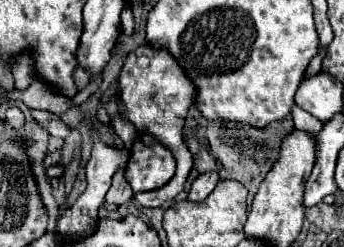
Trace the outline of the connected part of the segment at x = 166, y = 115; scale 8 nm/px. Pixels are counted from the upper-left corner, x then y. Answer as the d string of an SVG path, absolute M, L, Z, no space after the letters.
M141 46L137 52L127 54L125 64L119 74L119 92L117 92L117 106L119 114L131 122L139 132L151 134L157 138L165 148L173 152L176 161L176 172L173 178L159 190L153 192L141 192L135 194L135 200L141 206L147 208L159 208L167 200L173 200L185 184L185 178L193 166L193 158L189 148L183 142L183 122L187 116L189 106L193 104L195 92L191 90L191 84L187 82L183 70L179 70L179 64L167 54L165 50L151 50L151 46Z

